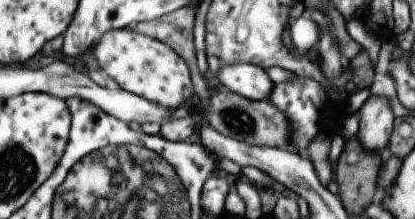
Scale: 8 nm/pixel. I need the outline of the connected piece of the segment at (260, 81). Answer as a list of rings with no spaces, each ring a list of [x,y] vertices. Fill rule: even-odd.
[[[254,64],[222,65],[215,74],[226,89],[251,100],[267,100],[274,85],[265,70]]]

